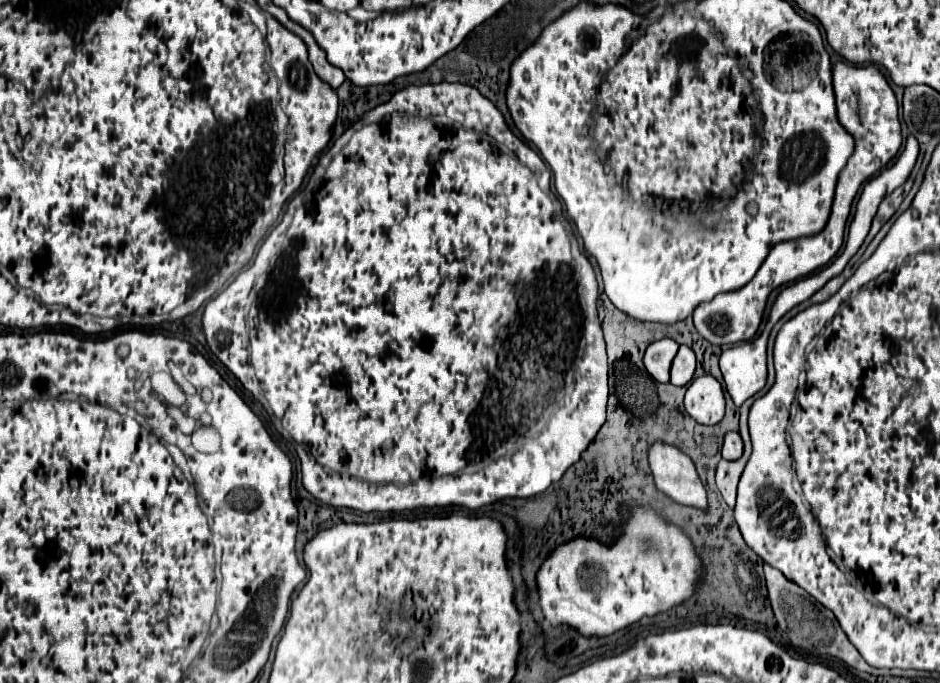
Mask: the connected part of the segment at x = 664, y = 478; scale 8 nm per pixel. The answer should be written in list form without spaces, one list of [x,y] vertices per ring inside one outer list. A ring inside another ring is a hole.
[[[655,443],[649,449],[649,465],[655,485],[661,493],[679,505],[707,511],[705,487],[697,475],[693,461],[685,453],[679,453],[679,449],[673,445]]]

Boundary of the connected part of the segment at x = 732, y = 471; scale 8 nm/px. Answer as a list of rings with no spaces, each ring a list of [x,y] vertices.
[[[747,443],[745,453],[743,453],[741,459],[737,459],[737,461],[725,461],[725,459],[721,459],[719,465],[717,465],[717,487],[719,487],[723,499],[725,499],[725,503],[729,507],[735,505],[737,483],[739,483],[739,477],[741,477],[743,469],[745,469],[749,453],[751,453],[751,449],[749,449],[749,443]]]

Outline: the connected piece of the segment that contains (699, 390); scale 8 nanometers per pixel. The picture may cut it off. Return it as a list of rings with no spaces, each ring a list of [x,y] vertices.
[[[711,375],[697,377],[685,393],[685,411],[701,425],[717,425],[725,415],[725,395]]]

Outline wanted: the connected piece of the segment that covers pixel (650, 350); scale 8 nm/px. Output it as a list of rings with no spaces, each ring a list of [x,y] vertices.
[[[659,339],[647,347],[643,365],[657,383],[669,383],[669,369],[677,349],[679,345],[673,339]]]

